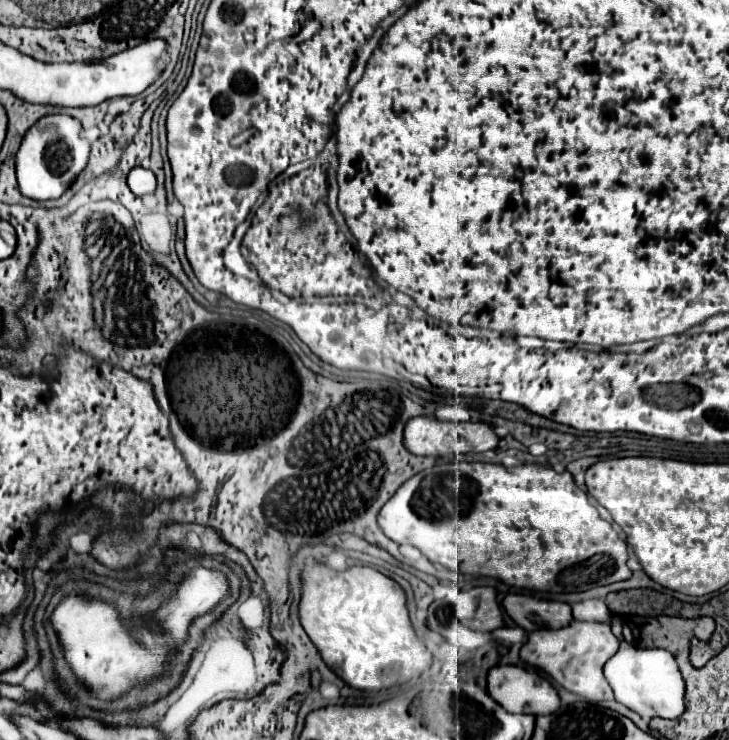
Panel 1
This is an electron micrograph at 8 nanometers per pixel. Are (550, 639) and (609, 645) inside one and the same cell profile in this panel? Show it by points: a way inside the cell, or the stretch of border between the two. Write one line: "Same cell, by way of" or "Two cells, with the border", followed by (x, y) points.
Same cell, by way of (579, 637)

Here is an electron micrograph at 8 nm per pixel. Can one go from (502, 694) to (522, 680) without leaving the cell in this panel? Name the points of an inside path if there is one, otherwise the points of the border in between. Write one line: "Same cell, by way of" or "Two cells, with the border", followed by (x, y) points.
Same cell, by way of (512, 690)

